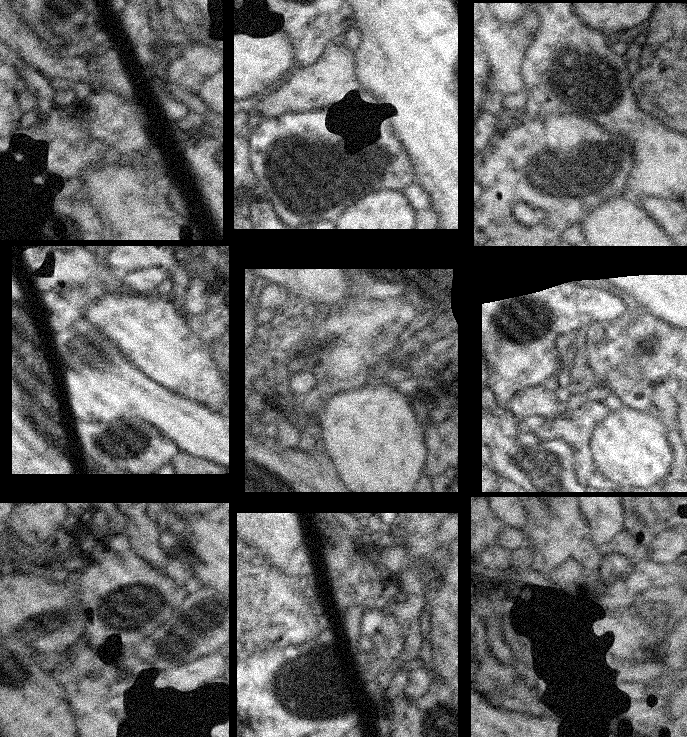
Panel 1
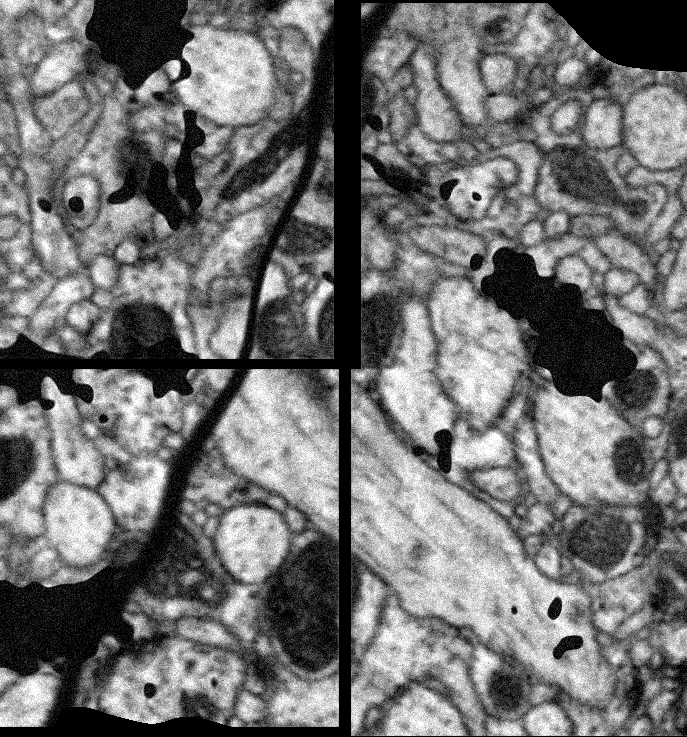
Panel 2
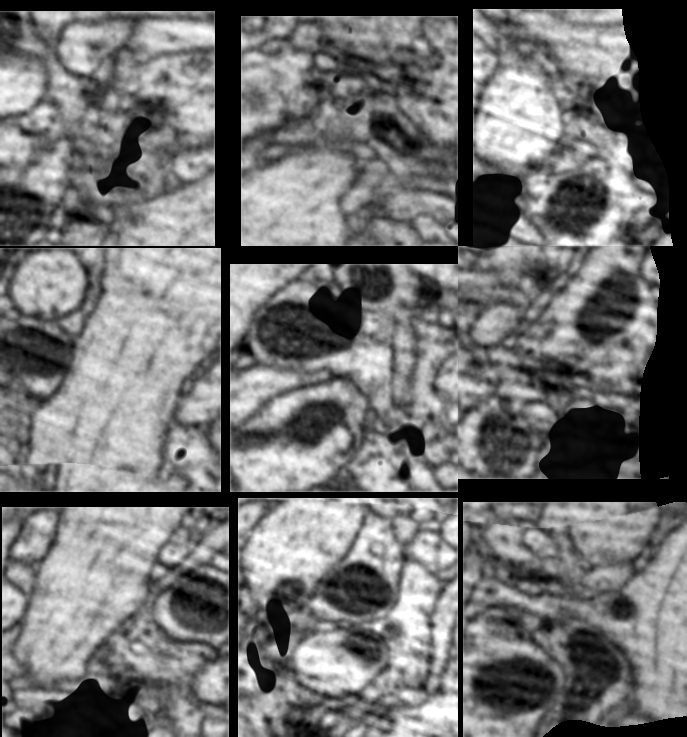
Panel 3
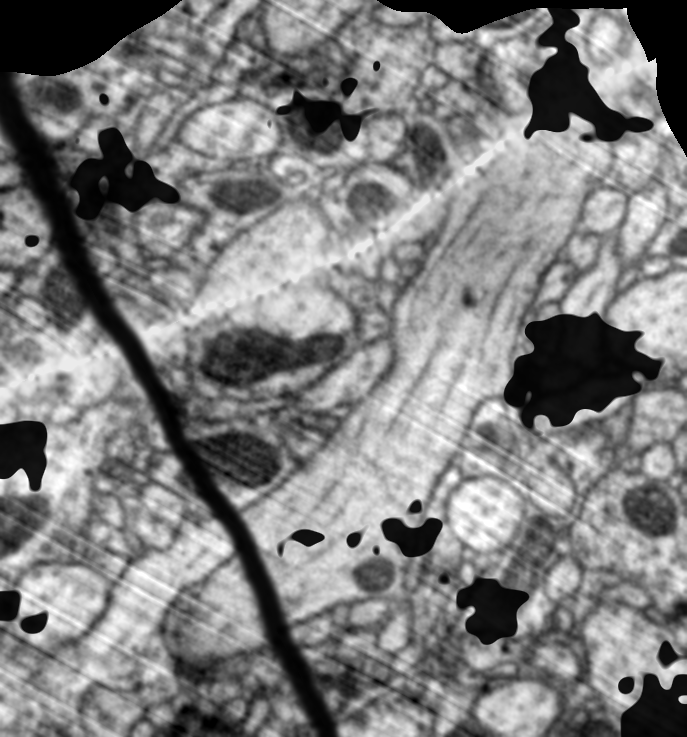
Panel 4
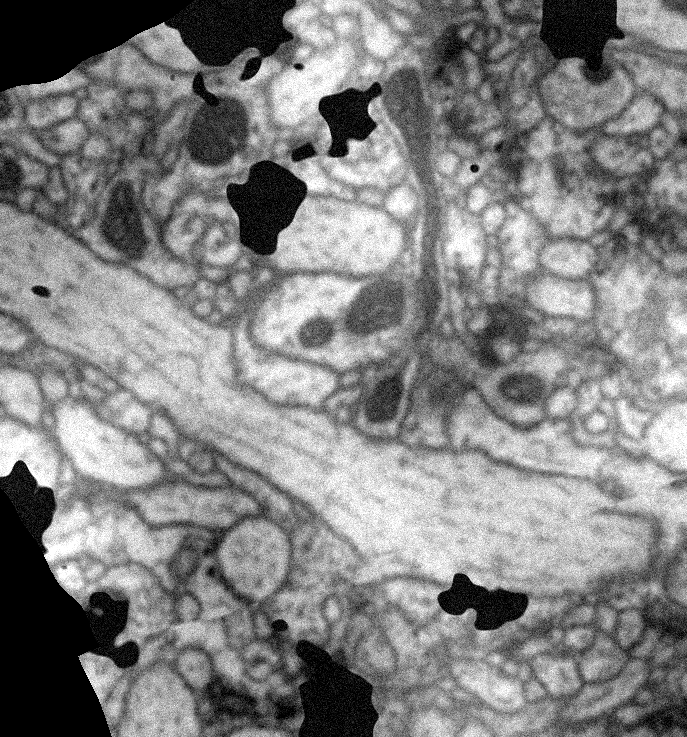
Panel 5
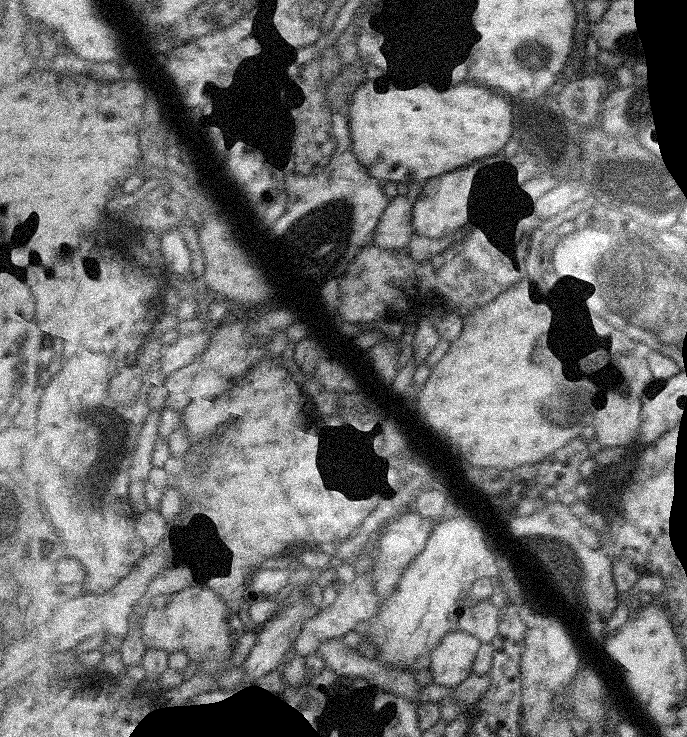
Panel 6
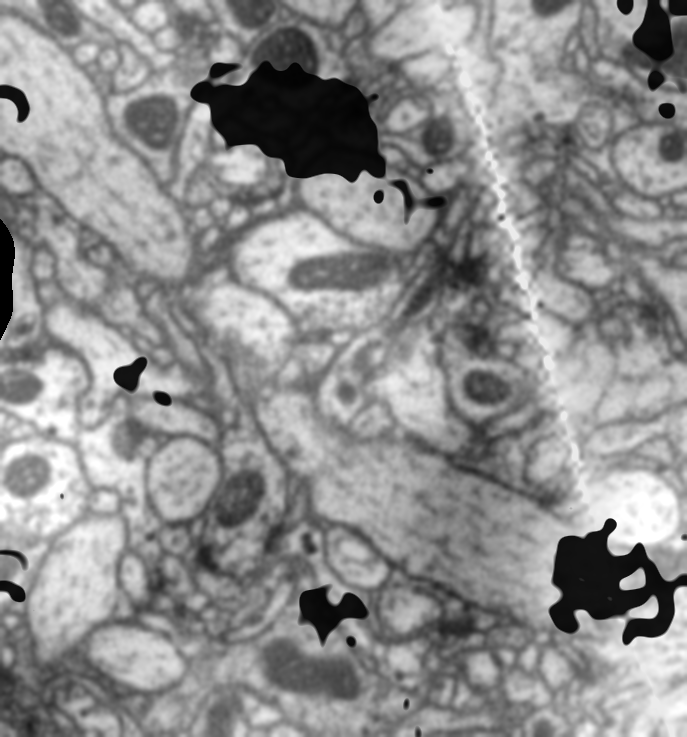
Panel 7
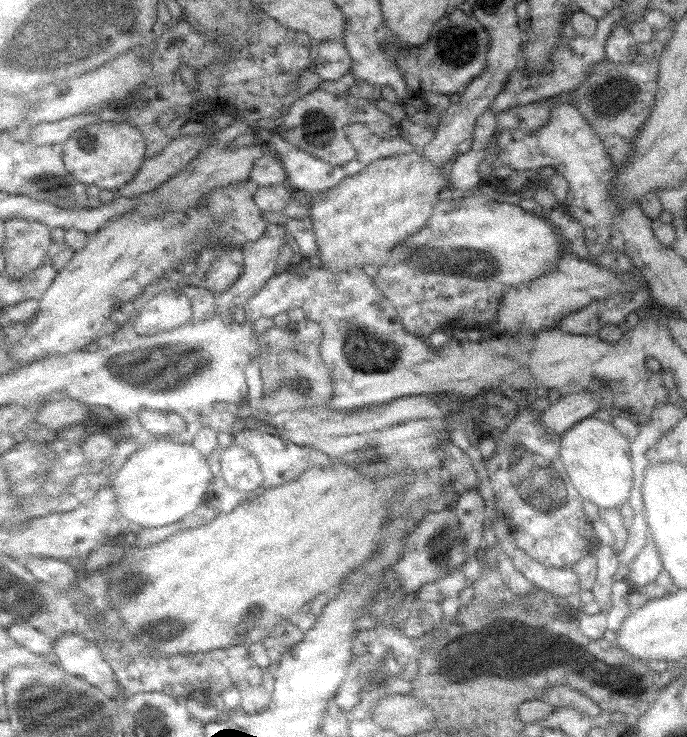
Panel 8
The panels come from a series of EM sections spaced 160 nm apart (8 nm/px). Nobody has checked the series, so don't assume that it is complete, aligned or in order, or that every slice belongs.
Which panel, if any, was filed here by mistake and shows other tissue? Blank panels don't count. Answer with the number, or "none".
6

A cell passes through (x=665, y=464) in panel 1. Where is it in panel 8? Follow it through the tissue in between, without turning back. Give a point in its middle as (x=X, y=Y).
(x=108, y=155)

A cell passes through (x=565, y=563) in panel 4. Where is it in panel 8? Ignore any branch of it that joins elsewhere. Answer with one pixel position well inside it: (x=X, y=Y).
(x=645, y=566)

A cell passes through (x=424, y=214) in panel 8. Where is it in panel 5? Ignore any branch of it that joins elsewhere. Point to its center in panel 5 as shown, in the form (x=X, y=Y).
(x=324, y=235)

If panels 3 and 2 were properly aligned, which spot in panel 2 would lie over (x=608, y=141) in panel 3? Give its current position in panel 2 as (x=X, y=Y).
(x=291, y=3)

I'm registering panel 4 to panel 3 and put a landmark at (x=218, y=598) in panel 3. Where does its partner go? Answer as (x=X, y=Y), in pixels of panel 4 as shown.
(x=364, y=213)

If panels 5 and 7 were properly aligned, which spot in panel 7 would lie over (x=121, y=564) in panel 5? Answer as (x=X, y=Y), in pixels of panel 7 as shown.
(x=55, y=438)

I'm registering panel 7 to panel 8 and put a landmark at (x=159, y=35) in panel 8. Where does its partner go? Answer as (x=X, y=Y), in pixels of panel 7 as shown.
(x=599, y=50)

